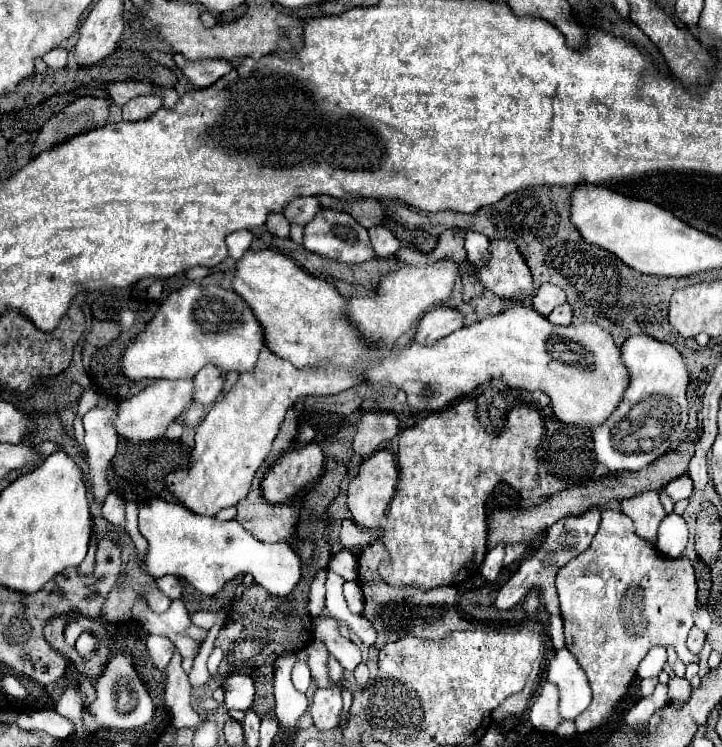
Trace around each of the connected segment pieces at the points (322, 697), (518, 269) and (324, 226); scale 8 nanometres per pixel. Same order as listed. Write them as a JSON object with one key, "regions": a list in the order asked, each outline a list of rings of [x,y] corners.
{"regions":[[[[336,682],[330,688],[318,688],[312,698],[312,720],[318,730],[332,730],[338,726],[342,710],[342,684]]],[[[490,240],[490,258],[478,278],[500,298],[524,300],[532,294],[532,276],[514,240]]],[[[322,210],[316,214],[316,218],[312,222],[306,224],[304,248],[308,248],[314,254],[320,254],[324,258],[344,262],[344,264],[358,264],[358,262],[376,258],[376,254],[372,252],[370,240],[368,240],[368,230],[362,228],[350,214],[334,212],[334,210]]]]}

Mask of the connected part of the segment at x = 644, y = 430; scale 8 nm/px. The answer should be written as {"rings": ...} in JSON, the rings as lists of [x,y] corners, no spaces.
{"rings":[[[638,334],[628,338],[622,344],[622,356],[624,364],[628,364],[628,370],[632,370],[632,380],[628,390],[624,392],[624,400],[620,402],[618,410],[606,420],[606,424],[592,428],[592,438],[594,438],[594,454],[600,464],[604,464],[610,470],[640,470],[646,468],[652,460],[662,456],[664,452],[678,448],[680,438],[686,430],[688,424],[688,384],[690,384],[690,374],[688,366],[682,358],[682,354],[666,342],[654,340],[648,334]]]}

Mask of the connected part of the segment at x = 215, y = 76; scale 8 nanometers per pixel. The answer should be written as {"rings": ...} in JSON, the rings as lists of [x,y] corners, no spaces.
{"rings":[[[174,54],[176,66],[184,72],[188,82],[196,88],[208,88],[224,74],[232,70],[232,62],[224,58],[202,58],[202,60],[188,60],[182,54]]]}

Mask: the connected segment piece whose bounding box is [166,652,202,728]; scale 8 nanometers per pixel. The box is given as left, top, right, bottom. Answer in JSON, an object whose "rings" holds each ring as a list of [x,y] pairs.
{"rings":[[[174,652],[166,668],[166,706],[176,728],[198,728],[202,716],[192,708],[192,686],[188,682],[188,674],[180,668],[180,662],[180,654]]]}

